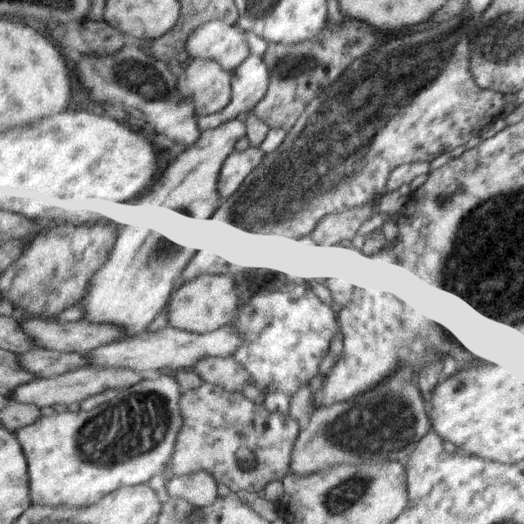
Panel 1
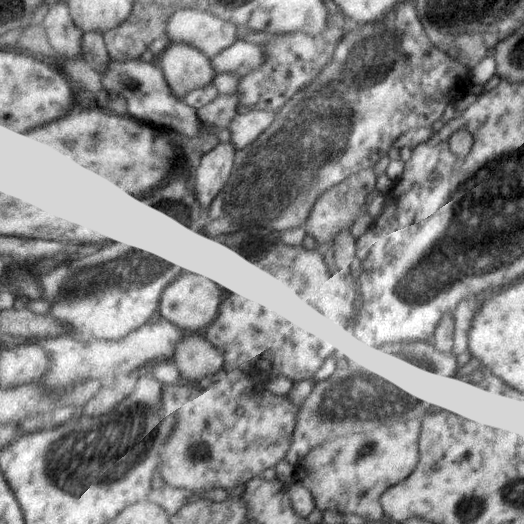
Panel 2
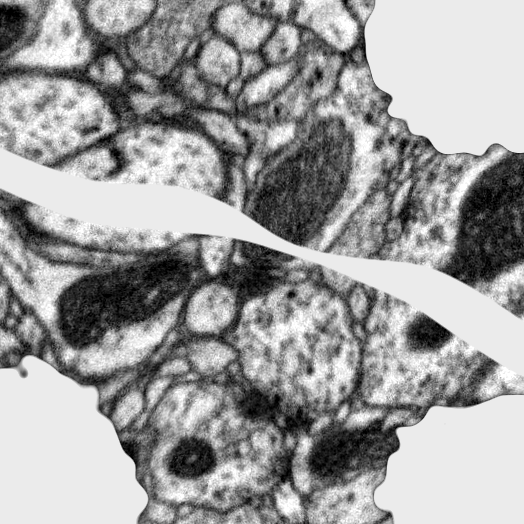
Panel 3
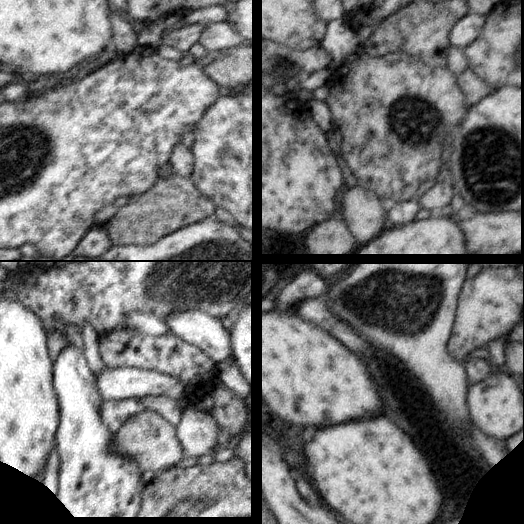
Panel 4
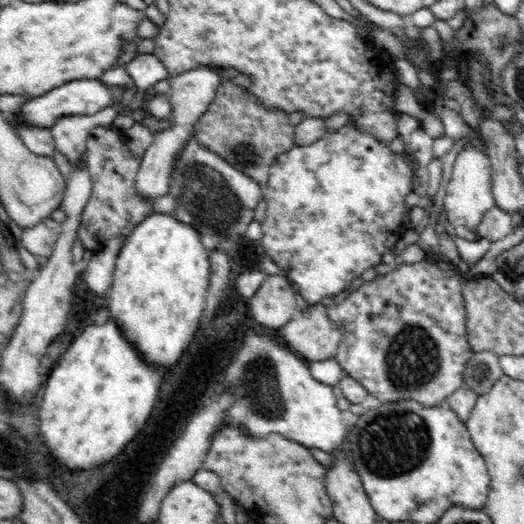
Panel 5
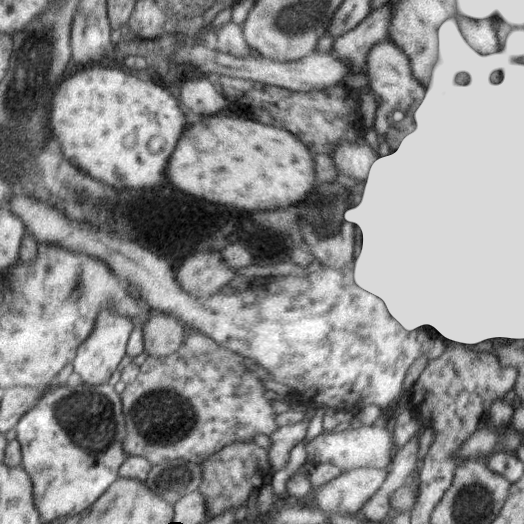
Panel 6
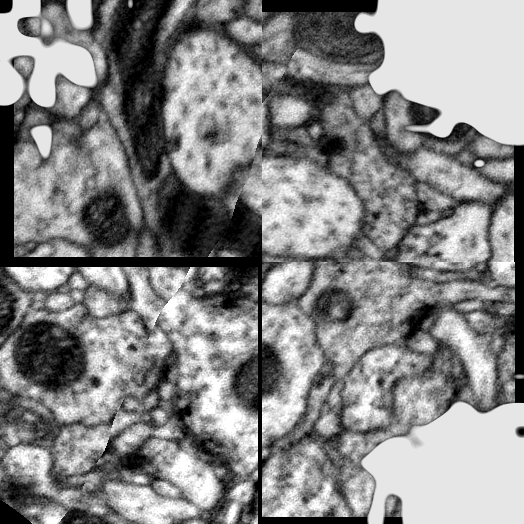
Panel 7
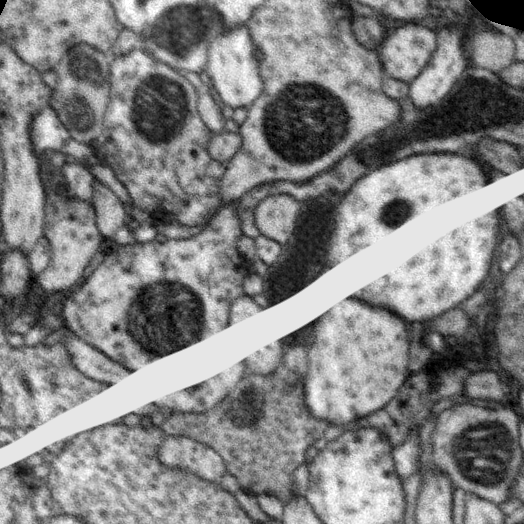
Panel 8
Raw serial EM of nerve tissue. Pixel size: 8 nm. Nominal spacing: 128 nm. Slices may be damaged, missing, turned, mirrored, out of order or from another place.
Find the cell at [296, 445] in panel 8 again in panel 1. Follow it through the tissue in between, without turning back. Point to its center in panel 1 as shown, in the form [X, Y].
[343, 227]

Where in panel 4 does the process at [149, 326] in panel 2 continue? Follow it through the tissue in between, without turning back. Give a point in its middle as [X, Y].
[492, 234]

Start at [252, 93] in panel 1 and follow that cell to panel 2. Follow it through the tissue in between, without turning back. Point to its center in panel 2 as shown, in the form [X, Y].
[242, 59]

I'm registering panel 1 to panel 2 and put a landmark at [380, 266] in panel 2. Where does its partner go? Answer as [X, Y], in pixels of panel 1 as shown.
[367, 321]

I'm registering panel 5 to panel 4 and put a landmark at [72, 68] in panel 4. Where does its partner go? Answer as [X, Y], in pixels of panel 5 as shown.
[360, 4]

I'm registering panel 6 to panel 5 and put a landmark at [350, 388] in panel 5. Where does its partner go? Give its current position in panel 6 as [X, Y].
[132, 369]

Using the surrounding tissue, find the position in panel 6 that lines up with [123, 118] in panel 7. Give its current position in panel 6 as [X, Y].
[64, 212]

